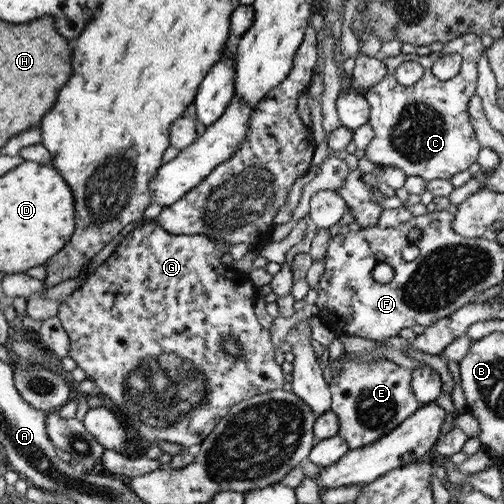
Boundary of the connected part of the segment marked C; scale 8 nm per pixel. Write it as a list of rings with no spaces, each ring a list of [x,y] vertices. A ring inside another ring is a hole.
[[[469,32],[446,42],[440,51],[428,55],[399,52],[387,58],[380,54],[379,60],[385,65],[386,73],[364,95],[369,105],[368,123],[374,132],[364,149],[367,160],[375,166],[393,166],[406,176],[419,176],[426,182],[449,180],[453,174],[475,163],[480,146],[470,123],[467,103],[475,95],[477,61],[484,49],[479,36]],[[447,53],[460,53],[460,67],[453,77],[442,81],[432,74],[430,68],[437,58]],[[409,61],[419,64],[423,74],[417,82],[403,86],[395,80],[393,71],[402,62]]]

